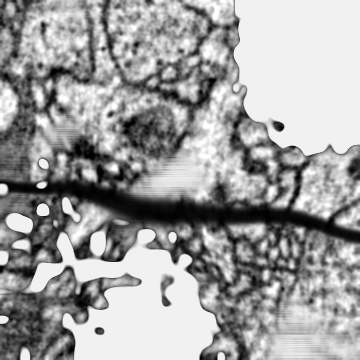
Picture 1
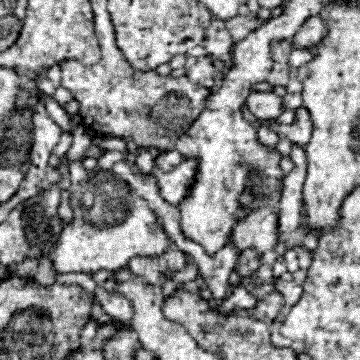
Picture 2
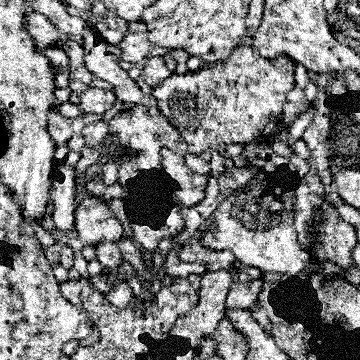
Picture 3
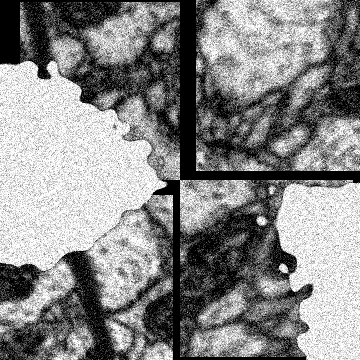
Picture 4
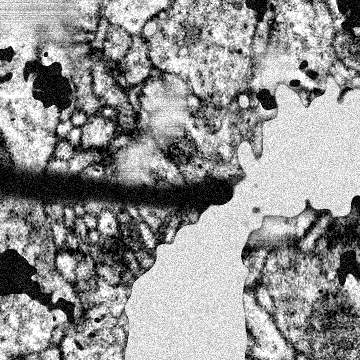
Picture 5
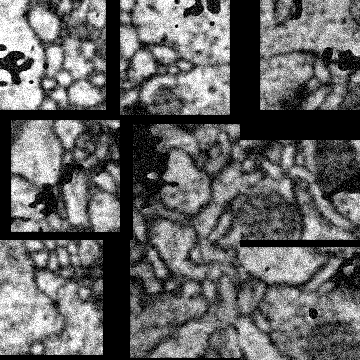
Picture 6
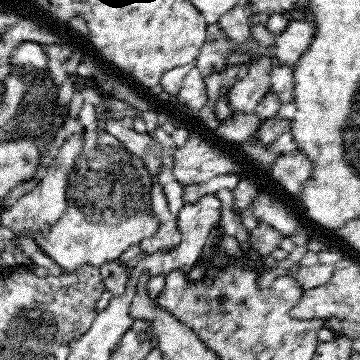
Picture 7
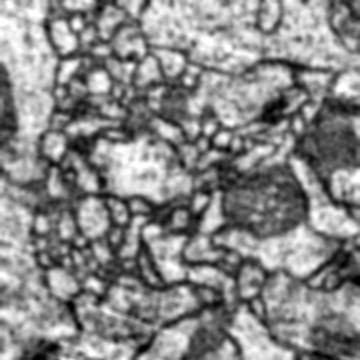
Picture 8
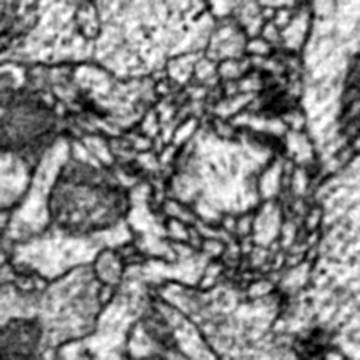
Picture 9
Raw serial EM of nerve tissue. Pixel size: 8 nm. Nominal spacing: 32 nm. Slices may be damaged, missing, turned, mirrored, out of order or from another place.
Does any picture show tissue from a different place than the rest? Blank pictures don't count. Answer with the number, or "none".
4

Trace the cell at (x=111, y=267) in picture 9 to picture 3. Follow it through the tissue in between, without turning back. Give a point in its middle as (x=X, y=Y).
(x=242, y=296)

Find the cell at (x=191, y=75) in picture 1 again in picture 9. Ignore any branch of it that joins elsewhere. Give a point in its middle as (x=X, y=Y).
(x=206, y=73)

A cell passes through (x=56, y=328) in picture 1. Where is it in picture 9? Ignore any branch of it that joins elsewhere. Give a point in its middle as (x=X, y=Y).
(x=10, y=328)

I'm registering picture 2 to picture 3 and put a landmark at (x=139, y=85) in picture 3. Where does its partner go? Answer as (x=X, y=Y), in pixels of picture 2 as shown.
(x=221, y=87)

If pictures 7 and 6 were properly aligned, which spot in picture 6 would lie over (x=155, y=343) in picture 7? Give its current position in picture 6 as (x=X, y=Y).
(x=206, y=345)

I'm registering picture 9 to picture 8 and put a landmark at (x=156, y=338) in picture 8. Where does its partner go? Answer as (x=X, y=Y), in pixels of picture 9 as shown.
(x=198, y=335)

